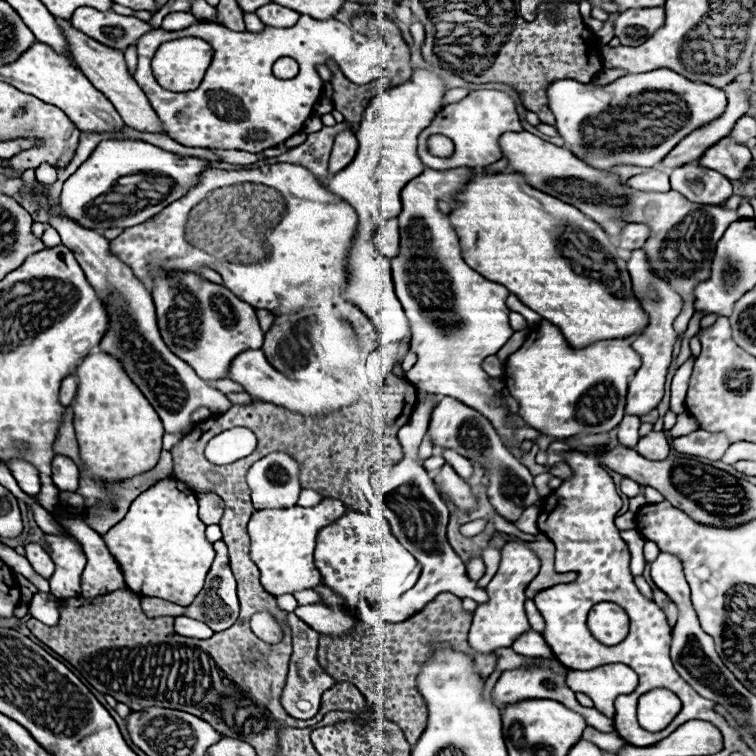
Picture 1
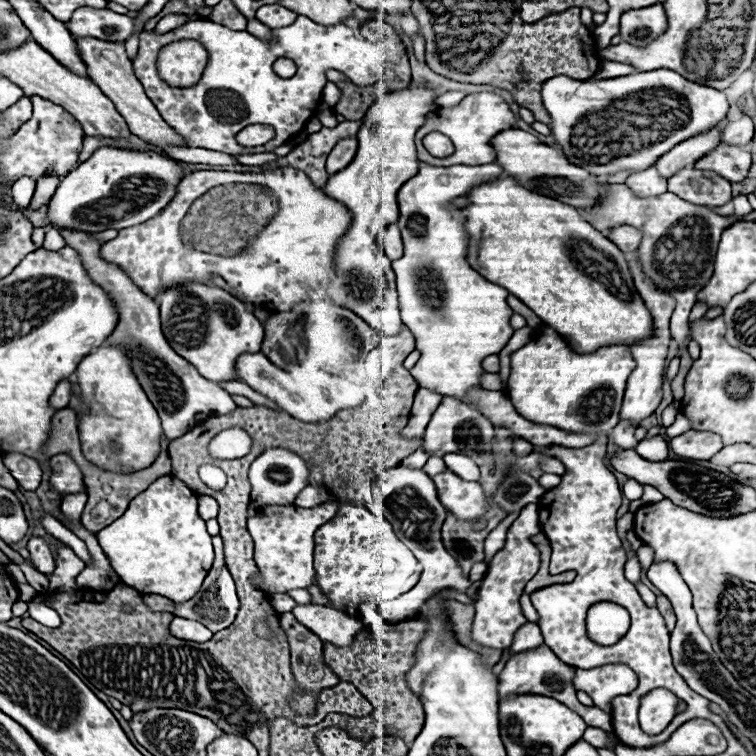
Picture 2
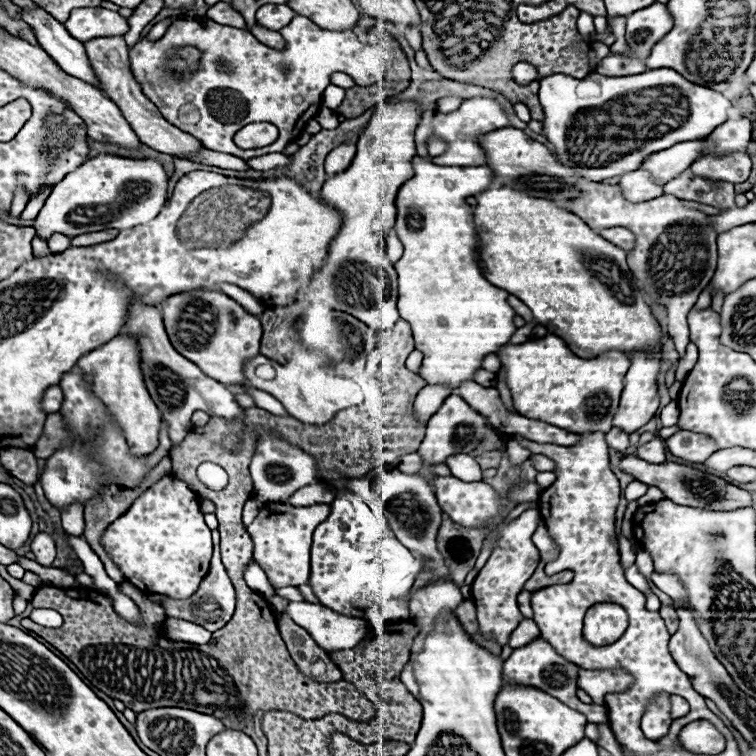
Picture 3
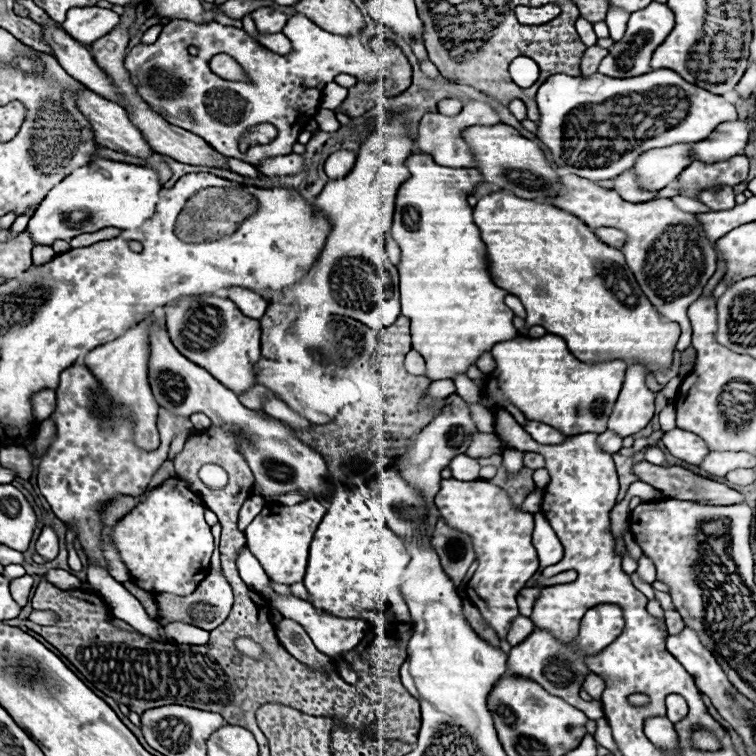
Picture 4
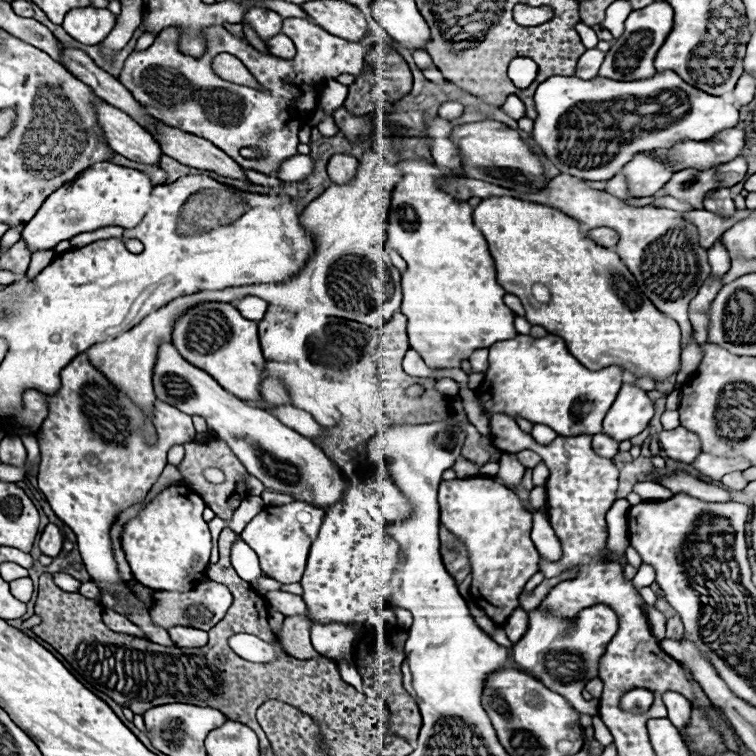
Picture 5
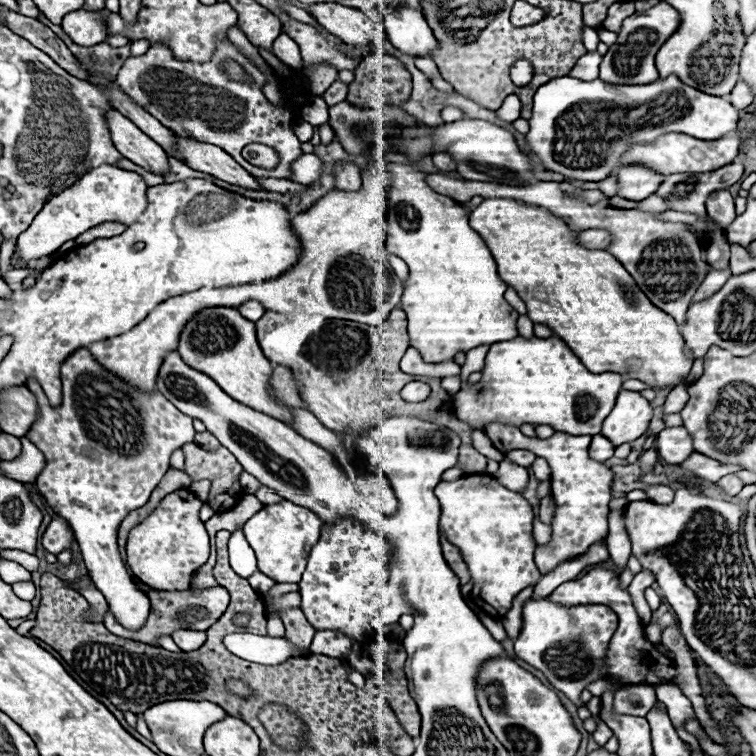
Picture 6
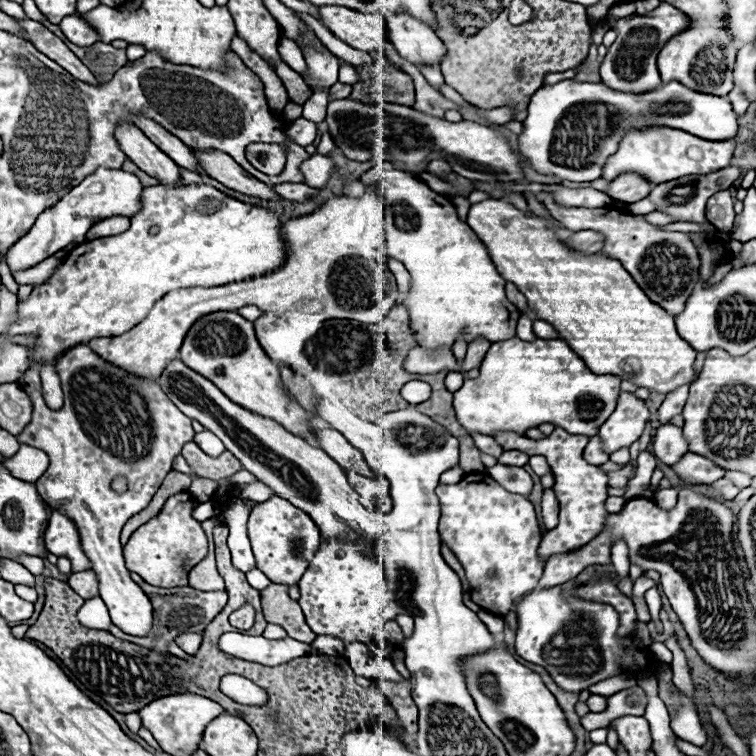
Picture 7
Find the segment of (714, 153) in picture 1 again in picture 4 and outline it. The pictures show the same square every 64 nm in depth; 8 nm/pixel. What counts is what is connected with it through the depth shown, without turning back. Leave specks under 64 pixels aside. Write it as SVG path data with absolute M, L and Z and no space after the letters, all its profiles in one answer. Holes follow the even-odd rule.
M744 154L734 156L724 162L698 162L694 160L680 176L678 180L682 182L680 194L688 198L696 198L696 194L702 188L710 188L710 184L730 184L736 186L744 182L748 176L748 158Z

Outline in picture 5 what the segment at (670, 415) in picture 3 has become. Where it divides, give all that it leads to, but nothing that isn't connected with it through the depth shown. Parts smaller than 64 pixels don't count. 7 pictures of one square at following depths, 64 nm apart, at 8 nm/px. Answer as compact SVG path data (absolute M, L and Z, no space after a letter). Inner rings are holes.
M666 410L666 412L660 416L660 422L662 422L664 430L672 430L672 428L680 426L680 422L678 422L678 412L676 412L676 410Z

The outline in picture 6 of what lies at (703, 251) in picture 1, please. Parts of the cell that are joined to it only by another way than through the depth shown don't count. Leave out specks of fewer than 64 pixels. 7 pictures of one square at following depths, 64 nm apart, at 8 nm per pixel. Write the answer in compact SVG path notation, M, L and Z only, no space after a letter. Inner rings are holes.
M442 174L426 176L426 182L440 194L448 194L458 202L468 202L472 196L498 196L498 198L514 198L526 204L542 206L560 216L570 224L572 230L582 232L588 228L606 228L612 234L612 244L608 248L624 268L634 276L640 290L656 304L660 310L670 314L680 326L686 322L686 310L690 306L692 296L700 288L702 280L708 274L708 264L702 254L702 248L694 236L682 222L664 222L658 218L660 212L642 212L642 210L624 210L614 208L610 198L590 204L576 198L582 190L572 186L568 180L562 182L538 182L522 188L492 184L492 182L476 182L476 180L456 180Z

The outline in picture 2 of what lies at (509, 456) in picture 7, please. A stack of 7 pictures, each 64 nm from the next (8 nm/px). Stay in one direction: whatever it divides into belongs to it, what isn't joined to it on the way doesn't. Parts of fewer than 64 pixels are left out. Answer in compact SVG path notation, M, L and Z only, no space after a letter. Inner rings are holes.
M552 458L552 460L542 460L540 464L542 464L542 470L548 472L548 474L558 474L558 476L562 476L562 474L566 472L564 464L562 464L560 460L556 460L556 458Z

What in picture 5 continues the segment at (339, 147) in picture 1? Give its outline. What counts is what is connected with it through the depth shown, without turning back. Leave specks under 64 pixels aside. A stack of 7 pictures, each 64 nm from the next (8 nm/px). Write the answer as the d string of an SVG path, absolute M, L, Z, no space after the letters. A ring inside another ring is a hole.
M334 154L328 162L328 176L336 184L346 184L354 178L358 170L358 160L348 154Z

